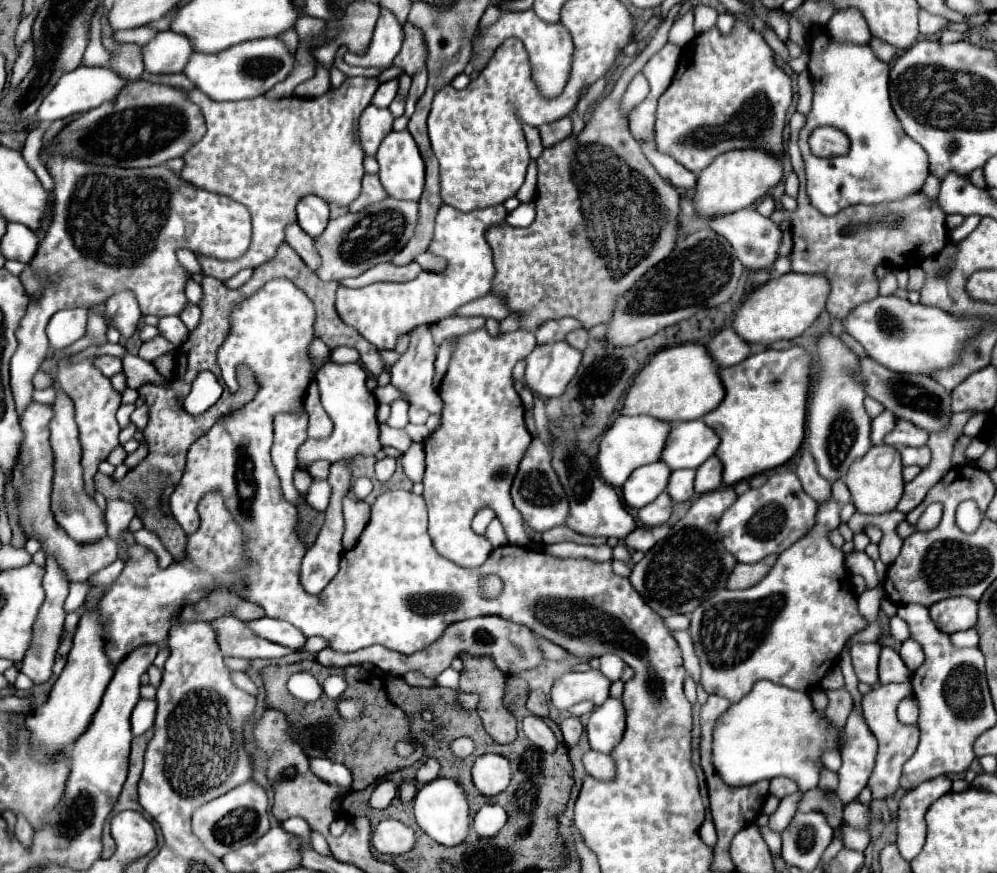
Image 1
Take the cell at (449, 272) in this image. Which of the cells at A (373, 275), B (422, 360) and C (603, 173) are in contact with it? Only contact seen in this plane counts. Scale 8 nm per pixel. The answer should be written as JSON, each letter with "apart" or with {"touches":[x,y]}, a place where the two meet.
{"A":{"touches":[381,281]},"B":{"touches":[419,326]},"C":{"touches":[491,252]}}

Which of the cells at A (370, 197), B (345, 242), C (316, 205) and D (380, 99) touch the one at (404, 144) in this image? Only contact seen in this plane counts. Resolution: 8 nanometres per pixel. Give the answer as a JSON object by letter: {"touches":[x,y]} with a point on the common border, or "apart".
{"A":{"touches":[382,185]},"B":{"touches":[402,199]},"C":"apart","D":"apart"}

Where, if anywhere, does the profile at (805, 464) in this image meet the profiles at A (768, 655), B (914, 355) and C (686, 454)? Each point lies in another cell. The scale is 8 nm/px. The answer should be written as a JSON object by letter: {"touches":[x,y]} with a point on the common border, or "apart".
{"A":{"touches":[825,501]},"B":"apart","C":"apart"}

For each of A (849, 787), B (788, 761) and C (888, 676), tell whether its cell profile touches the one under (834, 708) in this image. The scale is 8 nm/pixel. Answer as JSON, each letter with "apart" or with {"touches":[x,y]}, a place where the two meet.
{"A":{"touches":[848,717]},"B":{"touches":[830,721]},"C":"apart"}

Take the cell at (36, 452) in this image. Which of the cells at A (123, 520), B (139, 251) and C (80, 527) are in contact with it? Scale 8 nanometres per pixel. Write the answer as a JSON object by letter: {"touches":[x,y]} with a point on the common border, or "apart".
{"A":{"touches":[117,543]},"B":{"touches":[25,409]},"C":{"touches":[51,491]}}

